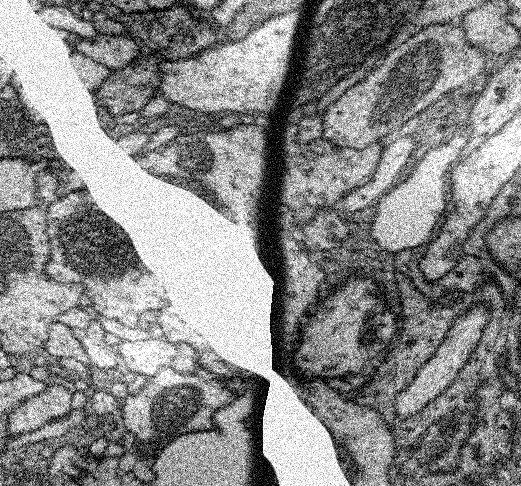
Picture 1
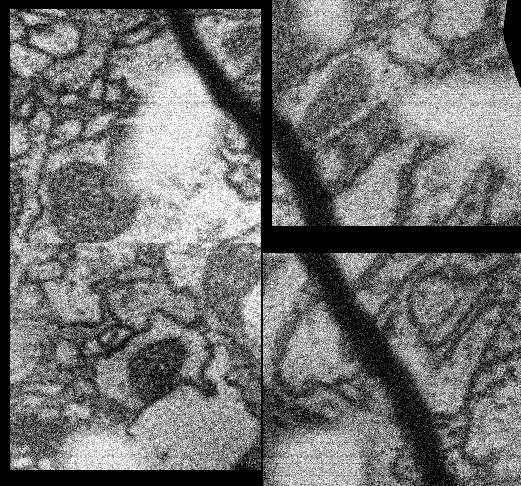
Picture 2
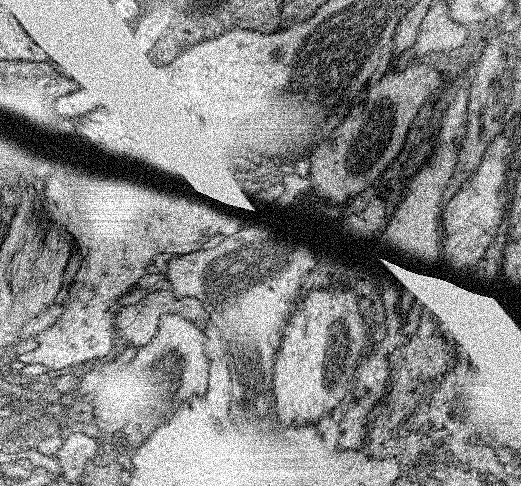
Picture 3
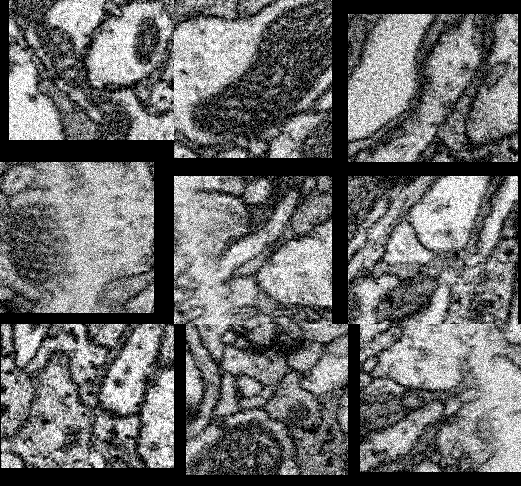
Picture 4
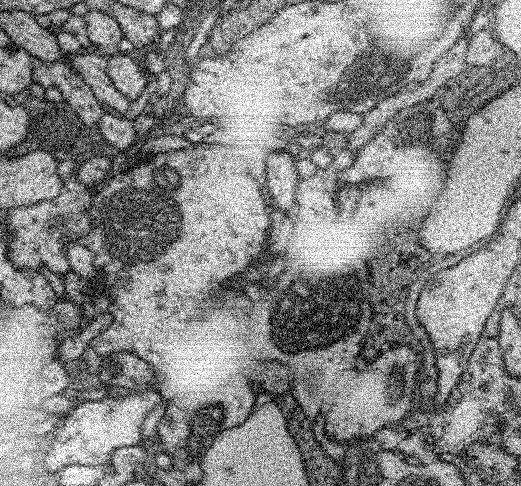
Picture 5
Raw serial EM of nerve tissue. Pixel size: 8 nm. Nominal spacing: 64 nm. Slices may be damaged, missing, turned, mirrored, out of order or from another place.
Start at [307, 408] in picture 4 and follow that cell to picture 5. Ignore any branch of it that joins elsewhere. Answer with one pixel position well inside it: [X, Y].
[348, 197]

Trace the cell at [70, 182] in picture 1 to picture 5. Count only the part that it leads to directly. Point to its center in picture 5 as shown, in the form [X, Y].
[93, 169]

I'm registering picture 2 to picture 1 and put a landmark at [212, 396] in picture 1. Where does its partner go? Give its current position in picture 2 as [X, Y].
[202, 348]

